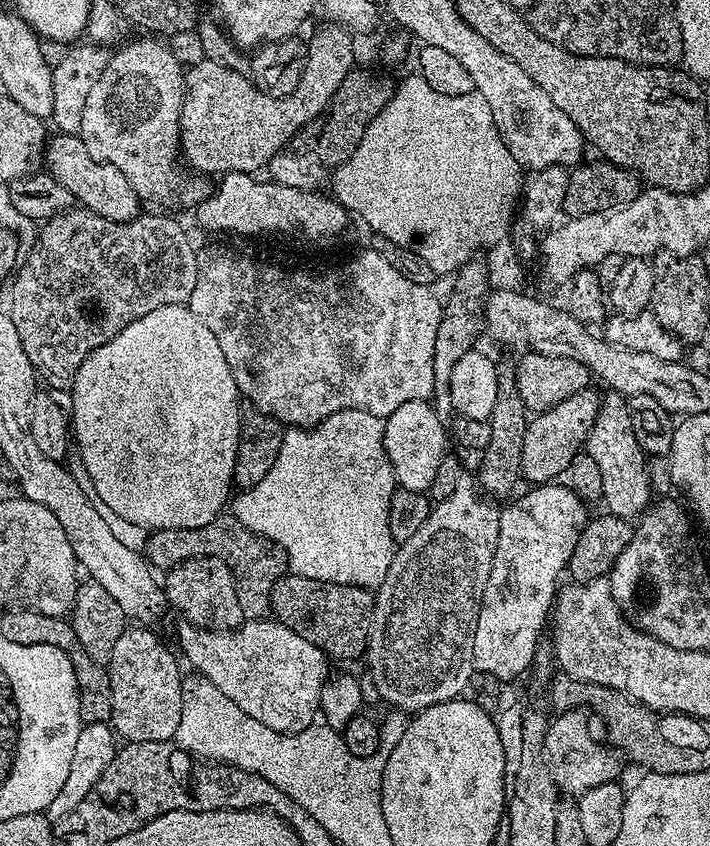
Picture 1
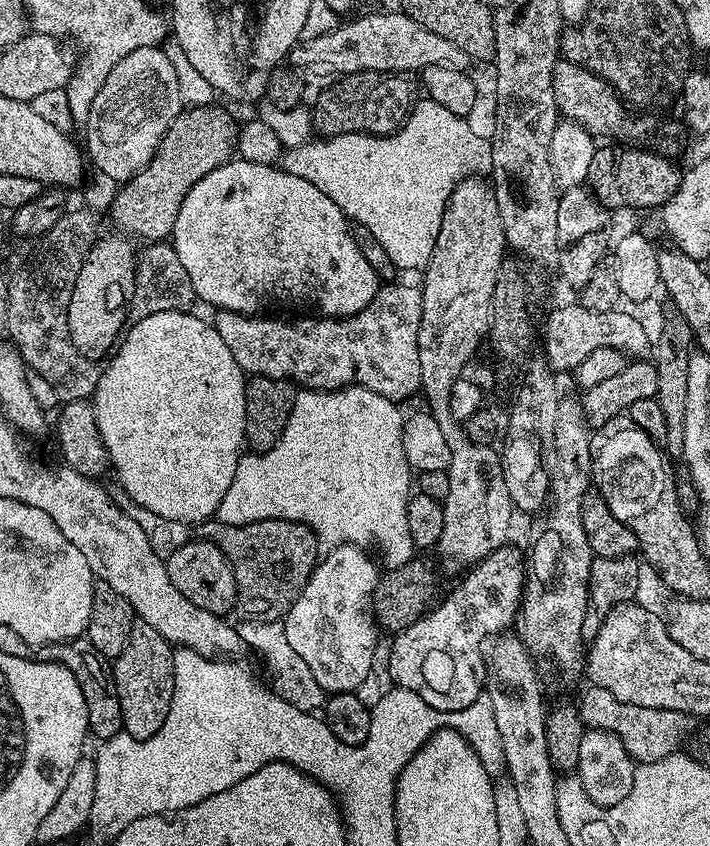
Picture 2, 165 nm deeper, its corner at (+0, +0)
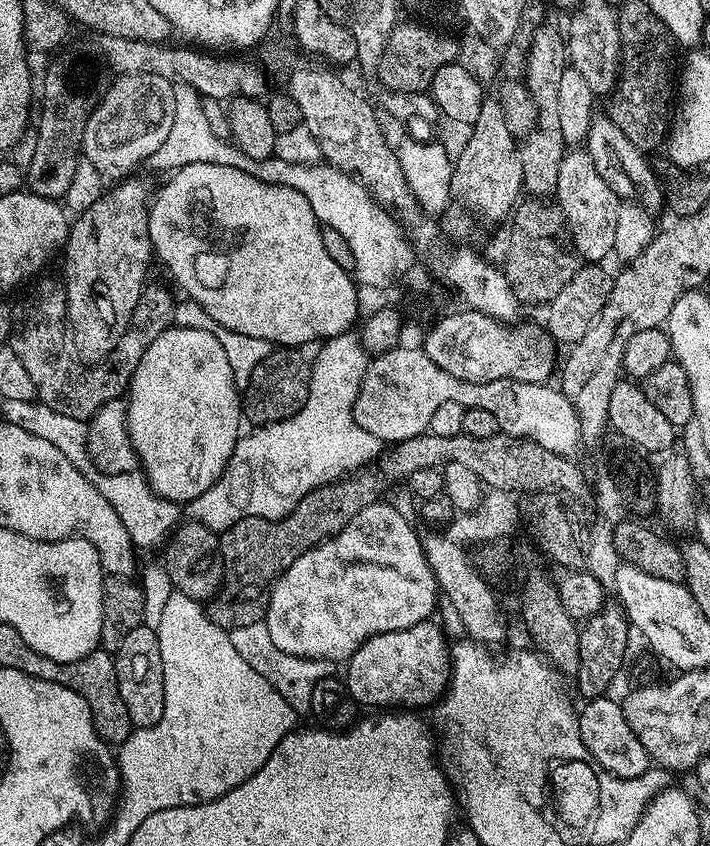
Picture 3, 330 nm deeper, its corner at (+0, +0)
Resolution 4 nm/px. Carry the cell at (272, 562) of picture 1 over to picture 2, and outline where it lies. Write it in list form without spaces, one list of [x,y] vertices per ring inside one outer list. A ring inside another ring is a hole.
[[[213,518],[199,525],[199,535],[210,541],[230,562],[232,573],[236,579],[236,595],[242,598],[238,604],[238,612],[241,612],[245,621],[254,623],[274,623],[283,621],[290,606],[298,598],[298,594],[306,586],[306,582],[312,576],[318,561],[321,559],[321,541],[311,532],[305,524],[295,524],[289,520],[263,520],[253,524],[221,524]]]

